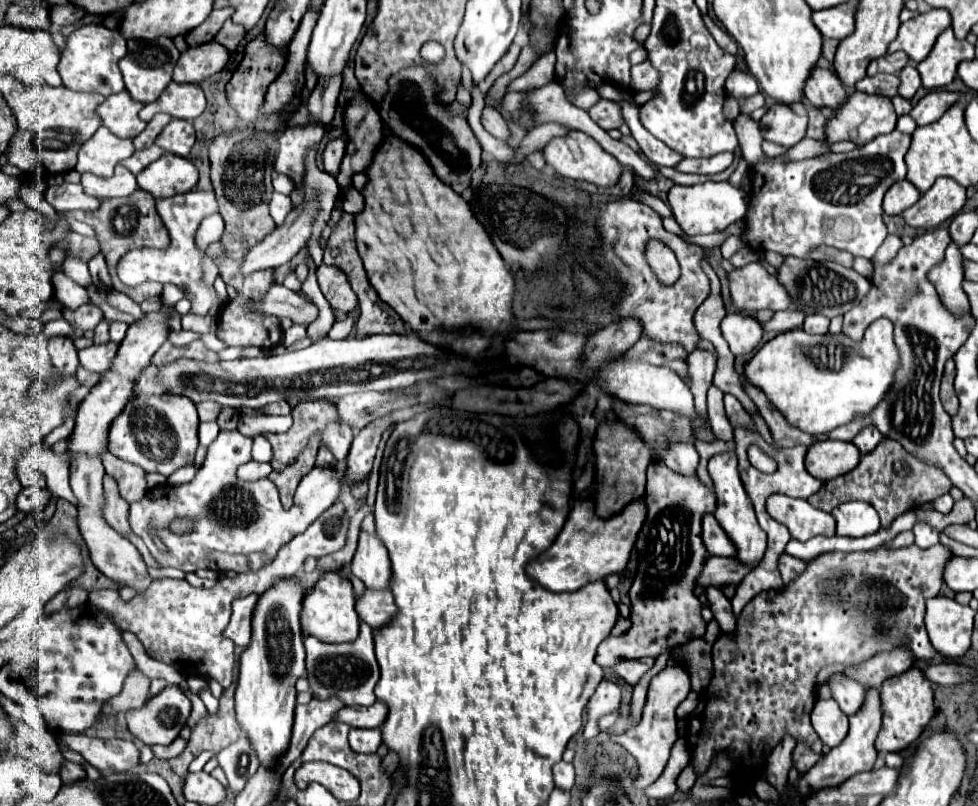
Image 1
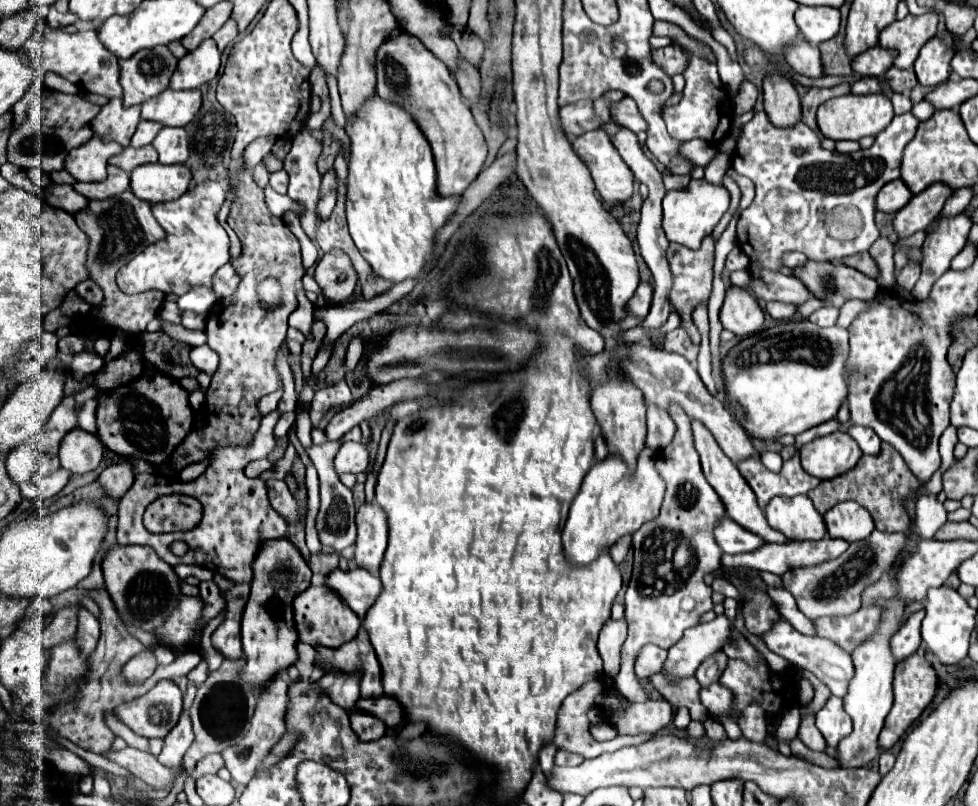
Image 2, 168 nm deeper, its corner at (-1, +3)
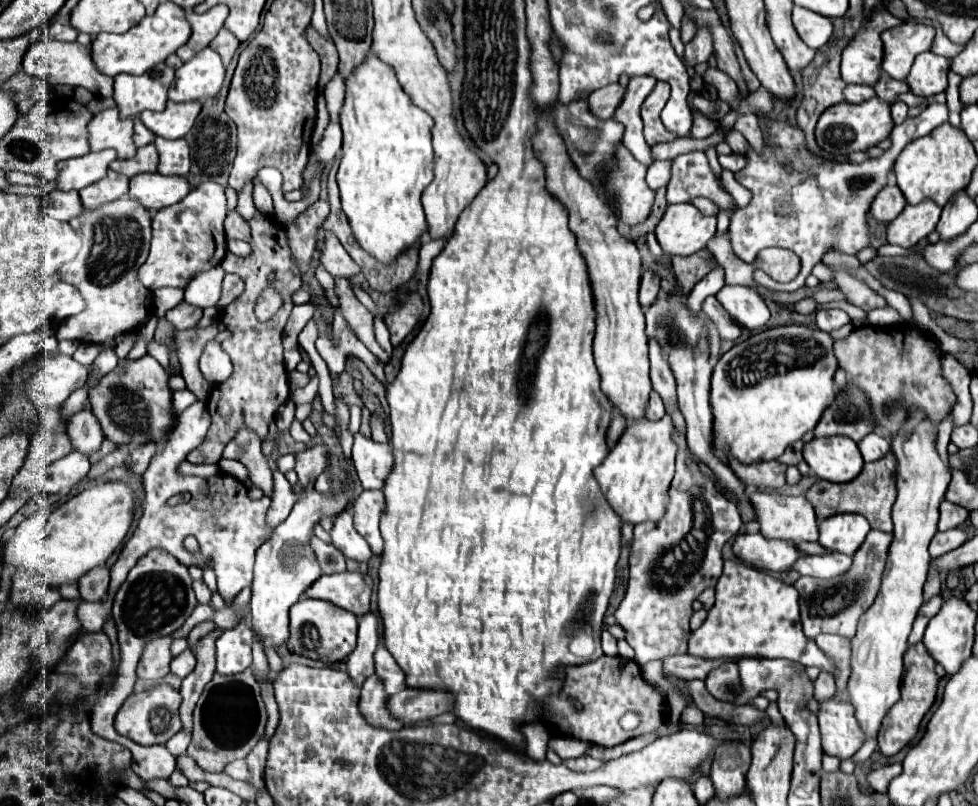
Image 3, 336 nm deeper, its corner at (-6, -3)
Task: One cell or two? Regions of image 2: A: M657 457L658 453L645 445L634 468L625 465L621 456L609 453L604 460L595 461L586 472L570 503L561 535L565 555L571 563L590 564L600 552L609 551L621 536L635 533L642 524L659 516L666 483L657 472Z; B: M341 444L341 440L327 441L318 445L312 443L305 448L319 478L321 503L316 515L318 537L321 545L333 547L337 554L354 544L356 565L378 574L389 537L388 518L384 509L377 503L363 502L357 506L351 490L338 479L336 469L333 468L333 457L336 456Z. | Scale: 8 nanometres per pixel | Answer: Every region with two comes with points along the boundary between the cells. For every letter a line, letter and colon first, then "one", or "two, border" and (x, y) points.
A: one
B: two, border (357, 506), (354, 514), (356, 524), (355, 544)

